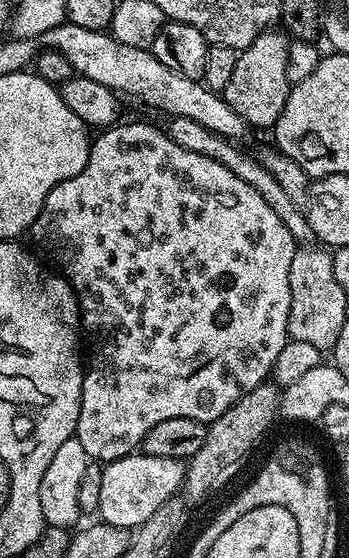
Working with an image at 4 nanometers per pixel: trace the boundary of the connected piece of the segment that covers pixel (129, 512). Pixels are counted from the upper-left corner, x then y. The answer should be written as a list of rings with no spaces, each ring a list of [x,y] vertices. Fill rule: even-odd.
[[[131,454],[111,460],[102,468],[100,506],[101,523],[117,528],[138,529],[164,503],[179,495],[186,479],[186,464],[181,460]]]

